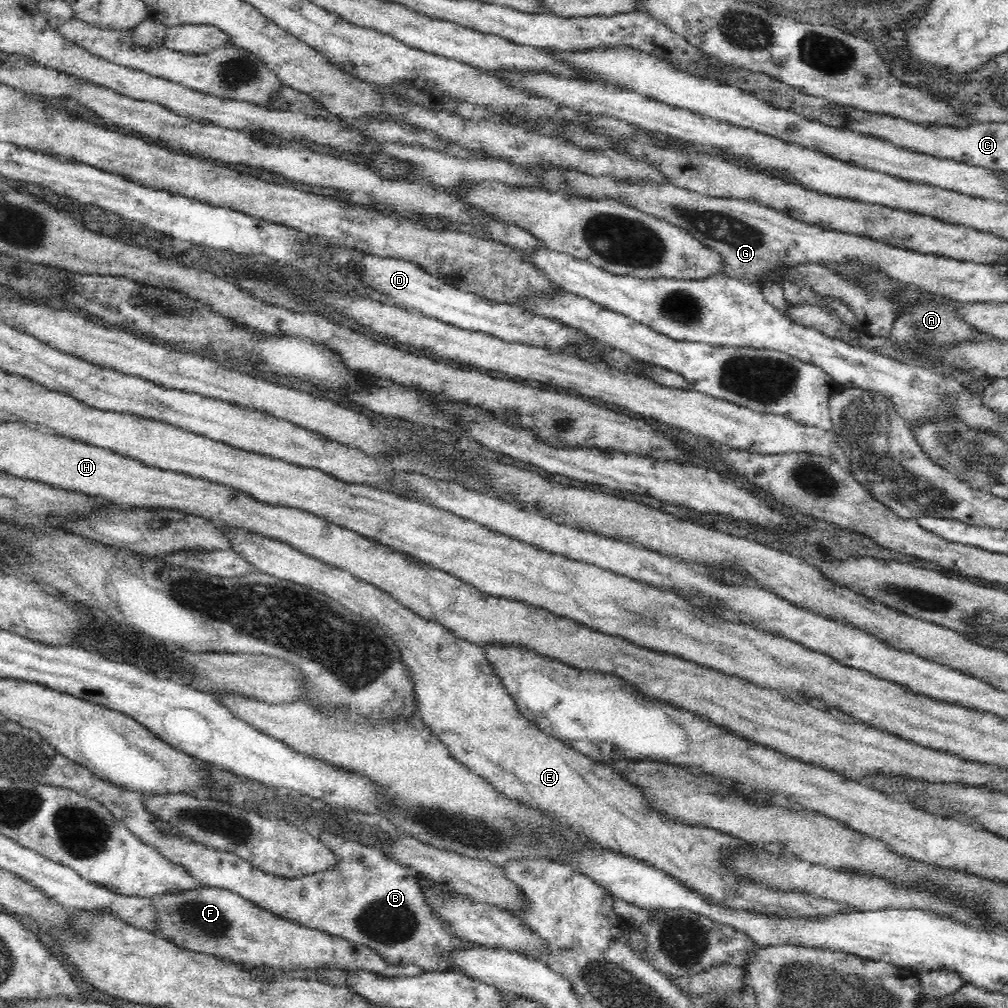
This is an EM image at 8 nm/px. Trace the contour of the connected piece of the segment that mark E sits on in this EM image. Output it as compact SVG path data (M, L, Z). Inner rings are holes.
M228 527L232 550L236 550L247 557L247 560L258 569L282 580L292 580L296 584L313 588L318 592L330 596L344 608L370 619L392 637L402 653L402 660L412 677L416 691L418 715L422 722L446 745L448 754L470 772L481 776L493 790L503 794L504 798L513 800L516 804L523 804L535 812L543 812L555 824L577 836L585 836L587 840L599 844L602 848L609 848L630 857L638 858L652 864L668 874L680 879L688 888L696 889L700 895L714 900L717 904L729 908L746 908L763 914L777 916L830 916L838 912L851 910L840 903L824 899L816 899L801 892L778 892L770 890L763 884L747 882L736 878L731 872L726 872L719 862L721 854L734 845L747 845L744 840L737 839L700 824L690 824L684 820L670 817L666 811L652 807L646 791L628 781L617 769L616 765L595 761L582 752L578 752L572 745L546 734L536 723L529 721L518 709L516 701L506 689L506 685L496 674L492 664L486 658L486 647L472 644L466 639L458 638L452 631L434 621L424 620L415 612L408 610L400 601L390 596L386 591L355 577L350 572L336 569L331 565L308 556L294 547L276 539L246 532L241 528Z

